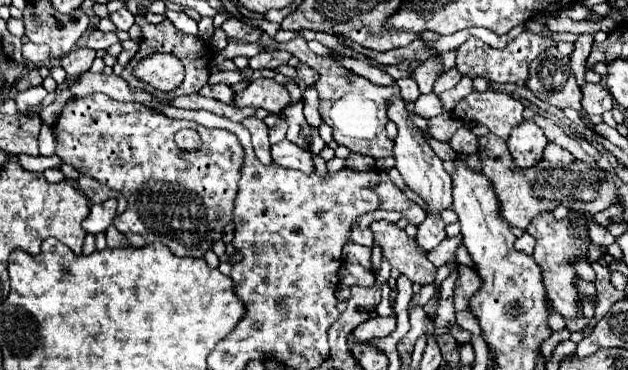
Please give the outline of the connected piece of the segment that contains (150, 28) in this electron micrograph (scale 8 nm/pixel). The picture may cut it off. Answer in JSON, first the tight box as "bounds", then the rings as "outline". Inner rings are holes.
{"bounds":[132,17,210,105],"outline":[[[140,17],[140,19],[136,21],[136,25],[142,29],[142,41],[140,41],[140,51],[138,51],[138,53],[134,55],[134,59],[132,59],[132,65],[136,65],[142,57],[152,55],[152,53],[170,53],[170,55],[176,55],[176,57],[184,63],[184,67],[186,67],[186,79],[184,79],[184,83],[182,83],[176,91],[172,91],[172,93],[154,93],[154,91],[152,91],[152,97],[158,97],[160,103],[170,105],[170,101],[172,101],[174,97],[194,95],[194,93],[198,93],[198,91],[208,83],[208,77],[210,77],[210,51],[208,51],[208,47],[204,45],[204,41],[202,41],[200,37],[186,35],[186,33],[178,31],[168,19],[164,19],[164,21],[158,23],[158,25],[152,25],[152,23],[148,23],[144,17]]]}

